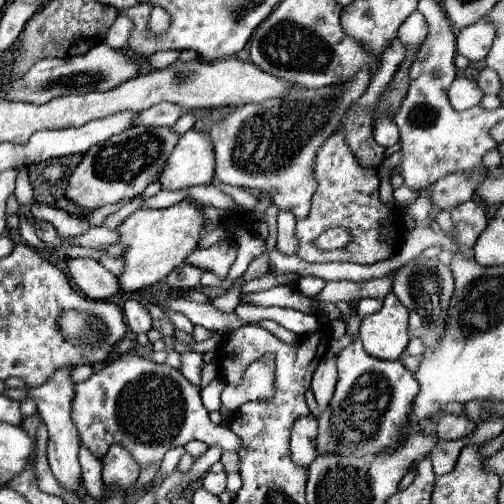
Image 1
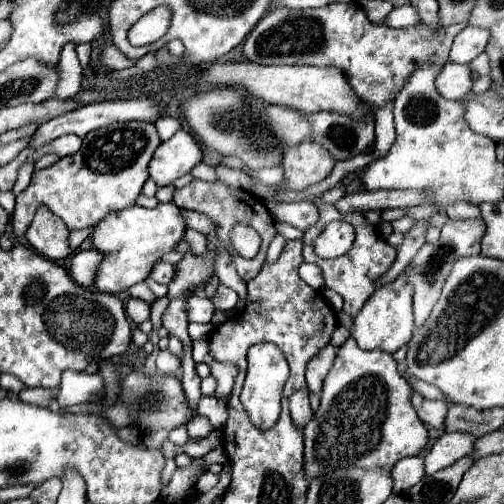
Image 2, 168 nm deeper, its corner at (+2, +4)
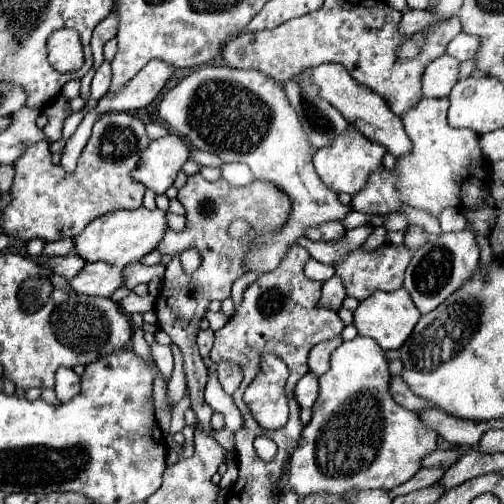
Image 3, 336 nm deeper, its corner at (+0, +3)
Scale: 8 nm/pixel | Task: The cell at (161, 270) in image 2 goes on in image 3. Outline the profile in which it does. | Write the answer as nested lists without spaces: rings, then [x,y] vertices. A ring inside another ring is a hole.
[[[130,264],[126,266],[126,286],[132,290],[138,284],[148,284],[152,280],[162,280],[164,278],[164,264],[156,264],[156,266],[146,266],[146,264]]]

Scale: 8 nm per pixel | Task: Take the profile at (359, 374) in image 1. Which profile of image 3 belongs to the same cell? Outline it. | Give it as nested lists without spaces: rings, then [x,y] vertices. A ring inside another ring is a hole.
[[[356,336],[350,342],[342,342],[332,352],[330,370],[320,376],[320,394],[312,412],[312,420],[304,428],[298,448],[290,456],[288,484],[300,498],[320,490],[332,494],[348,494],[350,490],[360,488],[392,490],[408,482],[420,470],[420,460],[436,450],[436,432],[424,426],[416,412],[404,410],[394,402],[390,394],[388,358],[372,338]]]

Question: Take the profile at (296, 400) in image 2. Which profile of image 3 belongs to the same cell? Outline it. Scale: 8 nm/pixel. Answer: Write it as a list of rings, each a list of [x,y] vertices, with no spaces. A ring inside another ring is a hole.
[[[306,374],[294,388],[294,400],[300,408],[312,408],[318,398],[318,378],[314,374]]]

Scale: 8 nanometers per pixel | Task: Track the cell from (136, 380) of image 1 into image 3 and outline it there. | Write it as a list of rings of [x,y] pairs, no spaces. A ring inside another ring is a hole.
[[[60,368],[56,372],[54,390],[60,402],[70,402],[80,392],[80,376],[72,368]]]

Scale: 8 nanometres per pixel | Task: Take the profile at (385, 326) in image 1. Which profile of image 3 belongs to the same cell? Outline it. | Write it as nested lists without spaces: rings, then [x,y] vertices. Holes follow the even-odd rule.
[[[404,288],[394,292],[376,292],[364,302],[360,302],[360,306],[354,312],[354,326],[358,328],[358,336],[368,336],[376,340],[378,346],[384,350],[400,348],[408,340],[418,320],[420,320],[420,312],[416,310],[408,290]]]

